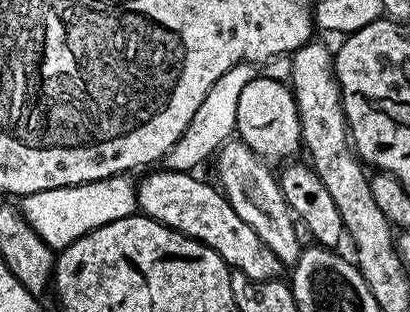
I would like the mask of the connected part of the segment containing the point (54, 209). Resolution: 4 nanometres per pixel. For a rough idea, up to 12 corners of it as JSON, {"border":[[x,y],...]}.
{"border":[[128,174],[42,190],[19,211],[53,250],[133,215]]}

